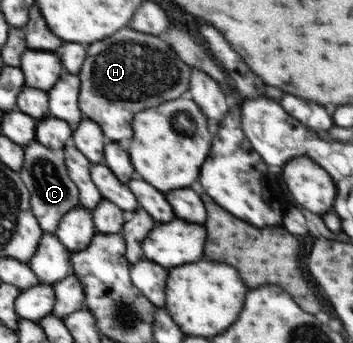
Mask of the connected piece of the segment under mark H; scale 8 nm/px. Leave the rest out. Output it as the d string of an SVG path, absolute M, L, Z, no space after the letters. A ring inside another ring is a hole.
M120 30L104 42L94 42L82 69L83 86L80 106L86 118L100 125L109 142L132 138L132 118L144 108L158 106L178 98L188 90L190 66L160 37L136 30Z

